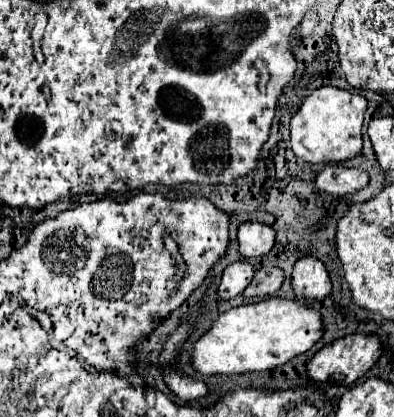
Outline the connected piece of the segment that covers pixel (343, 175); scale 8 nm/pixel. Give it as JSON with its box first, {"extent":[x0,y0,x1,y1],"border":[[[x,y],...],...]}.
{"extent":[316,165,370,197],"border":[[[326,165],[316,177],[316,187],[330,195],[344,197],[344,195],[352,195],[352,193],[364,189],[368,185],[368,181],[370,181],[370,177],[362,169]]]}

